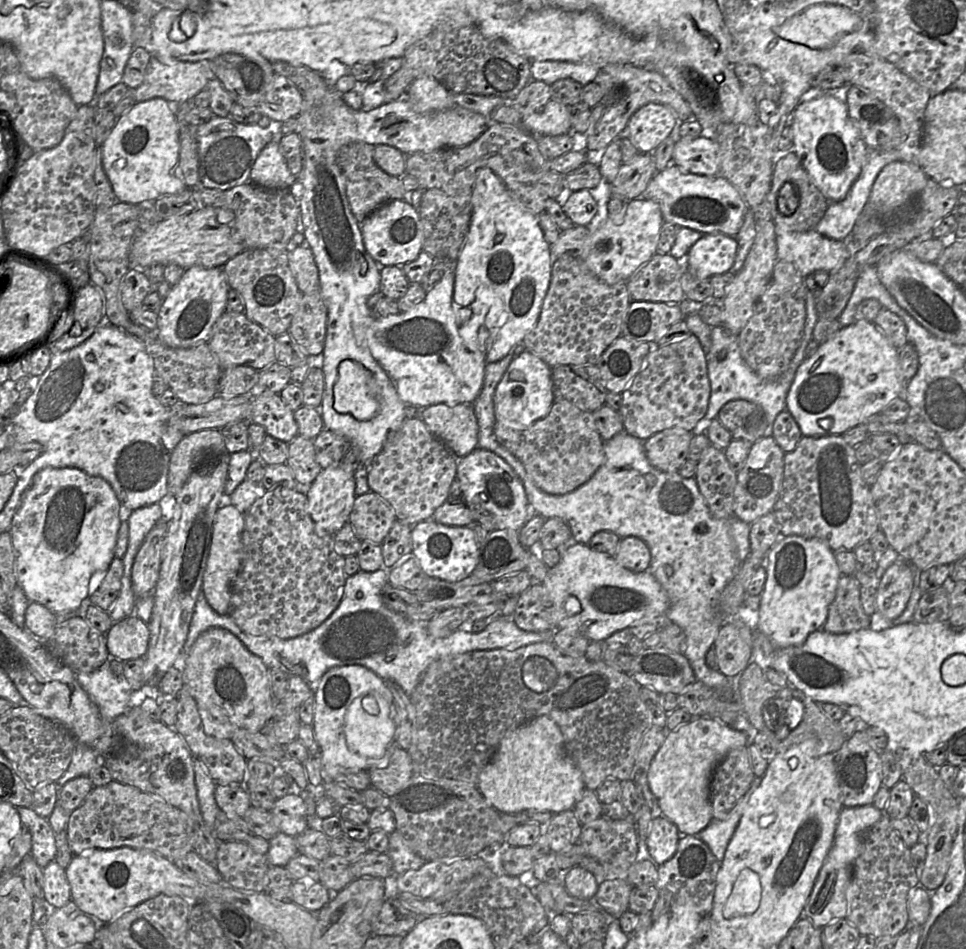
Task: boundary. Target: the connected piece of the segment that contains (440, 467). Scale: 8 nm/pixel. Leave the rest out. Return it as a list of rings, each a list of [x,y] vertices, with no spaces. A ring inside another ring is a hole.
[[[407,417],[402,425],[392,431],[368,468],[370,491],[379,494],[393,508],[396,520],[413,526],[431,519],[434,511],[449,495],[456,478],[458,457],[427,428],[418,417]]]

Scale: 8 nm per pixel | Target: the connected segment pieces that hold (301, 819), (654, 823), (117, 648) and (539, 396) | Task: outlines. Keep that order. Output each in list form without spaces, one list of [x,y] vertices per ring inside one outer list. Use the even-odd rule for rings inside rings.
[[[286,794],[274,802],[271,810],[280,832],[297,837],[308,828],[306,807],[303,798],[296,794]]]
[[[665,816],[651,819],[646,845],[656,865],[663,864],[675,854],[680,837],[682,834],[675,824]]]
[[[131,614],[115,621],[105,636],[110,657],[121,661],[144,657],[149,643],[149,625]]]
[[[529,350],[514,358],[494,392],[495,419],[503,425],[523,430],[544,418],[554,403],[552,368]]]

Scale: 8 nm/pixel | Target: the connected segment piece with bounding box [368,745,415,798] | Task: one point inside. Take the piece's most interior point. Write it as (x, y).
(389, 780)

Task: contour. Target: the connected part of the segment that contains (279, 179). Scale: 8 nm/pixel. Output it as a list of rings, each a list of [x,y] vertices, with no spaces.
[[[276,126],[275,138],[259,153],[252,166],[249,182],[269,189],[289,189],[294,185],[295,177],[289,171],[280,152],[280,136],[282,135]]]

